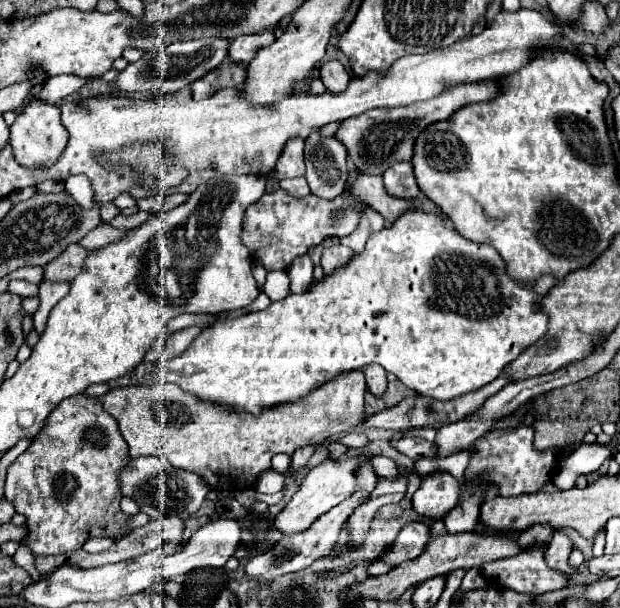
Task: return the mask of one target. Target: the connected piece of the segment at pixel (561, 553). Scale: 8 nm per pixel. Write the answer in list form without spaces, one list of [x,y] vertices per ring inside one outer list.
[[[550,546],[546,548],[546,562],[552,566],[552,568],[558,568],[562,572],[570,572],[570,576],[574,576],[576,568],[570,568],[568,566],[568,554],[572,552],[572,546]]]

